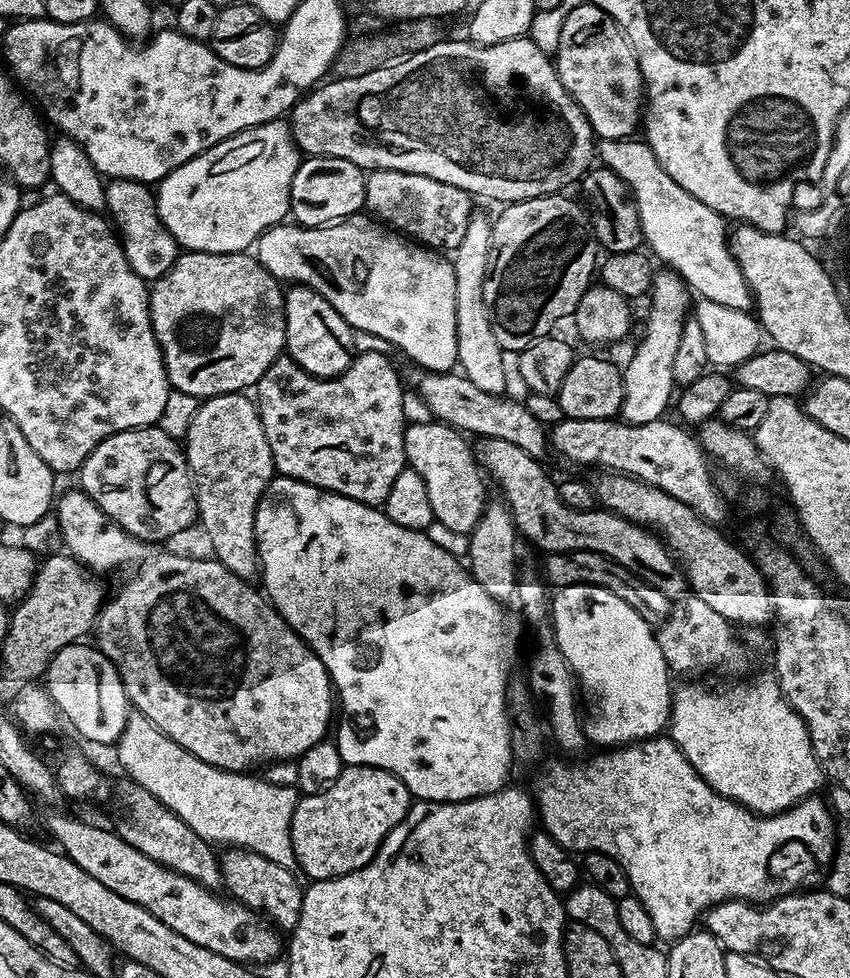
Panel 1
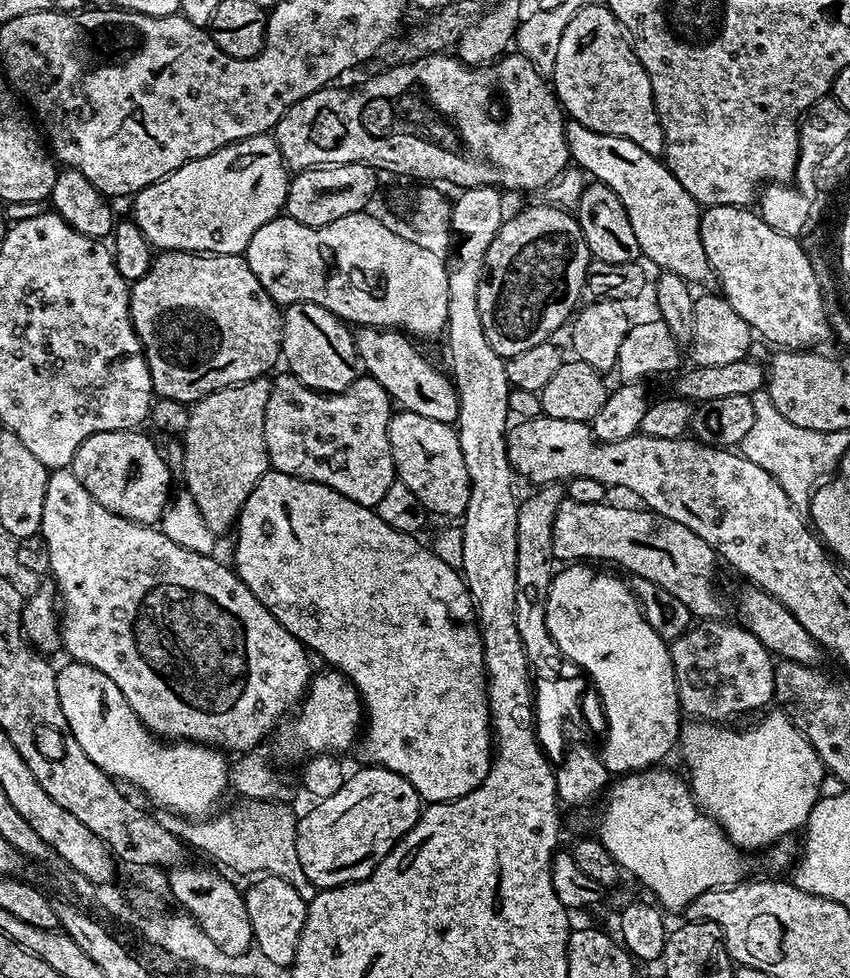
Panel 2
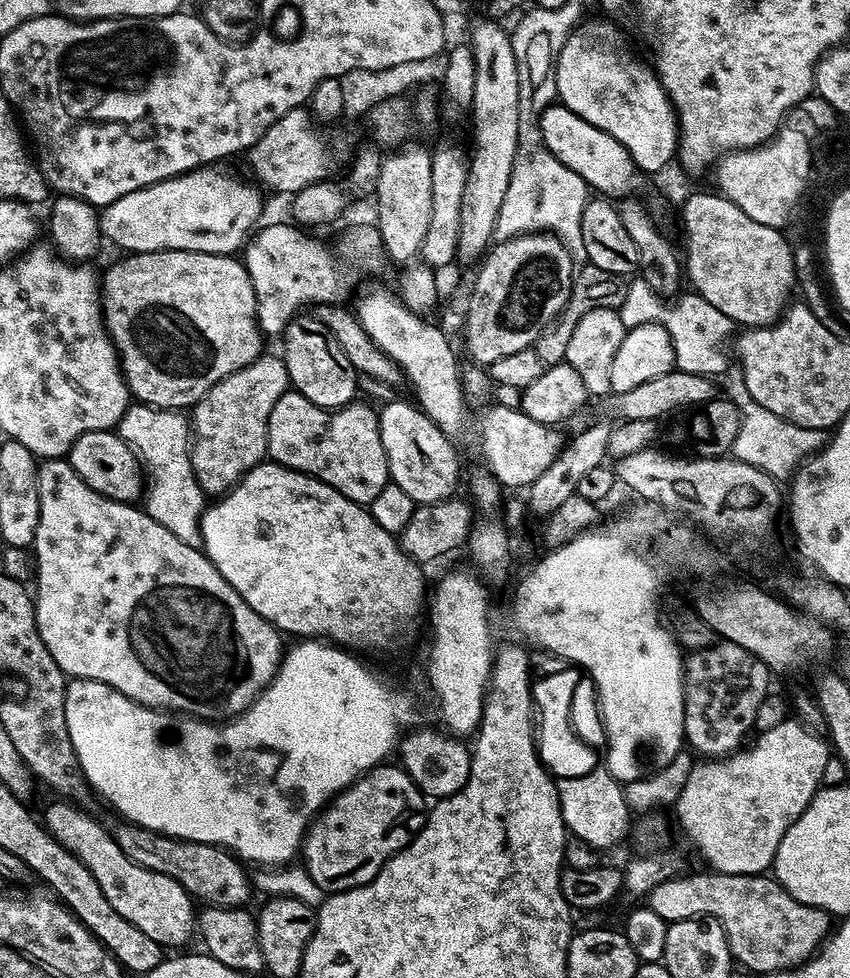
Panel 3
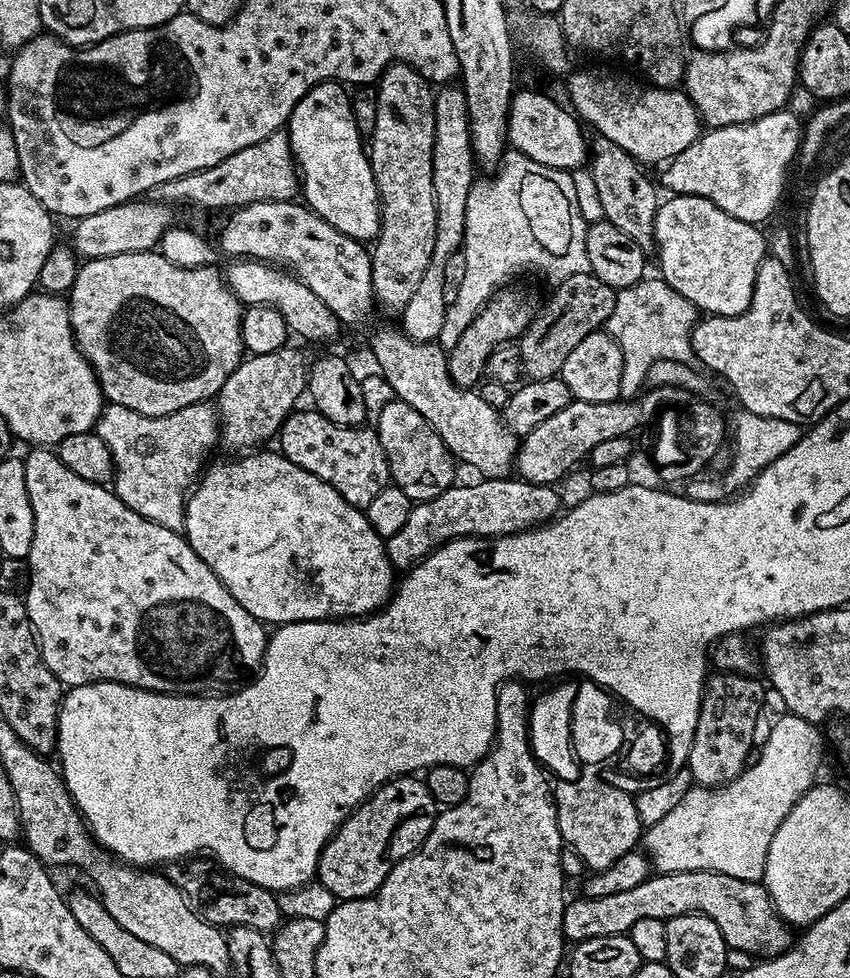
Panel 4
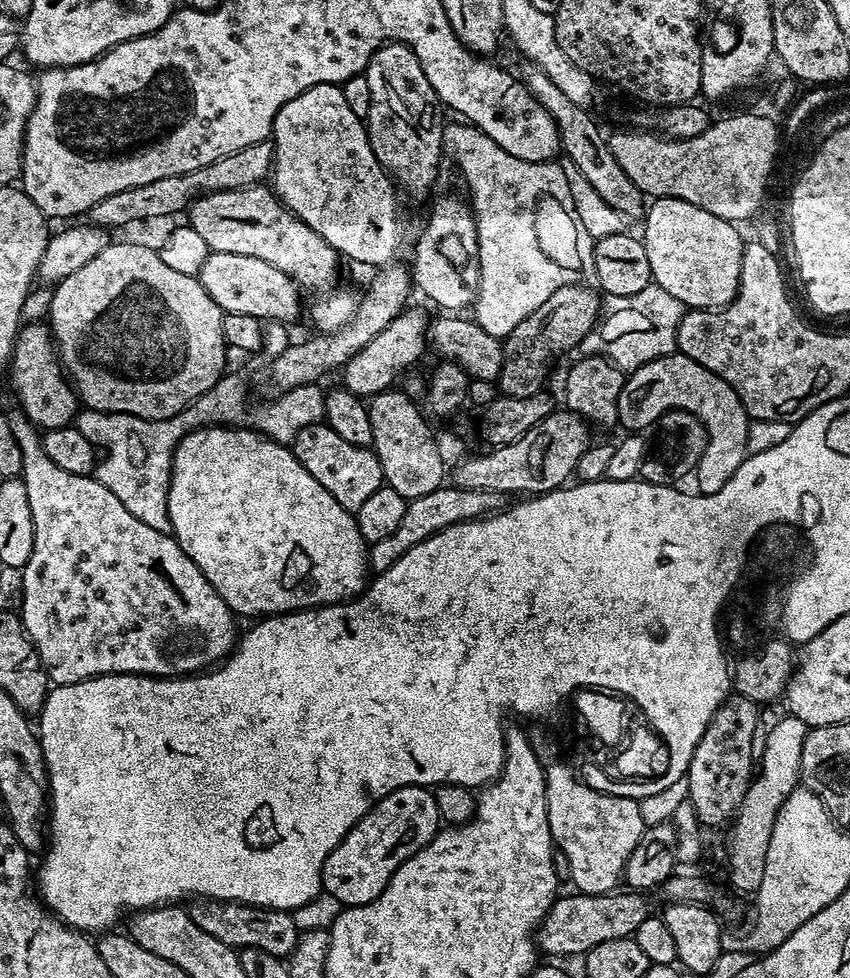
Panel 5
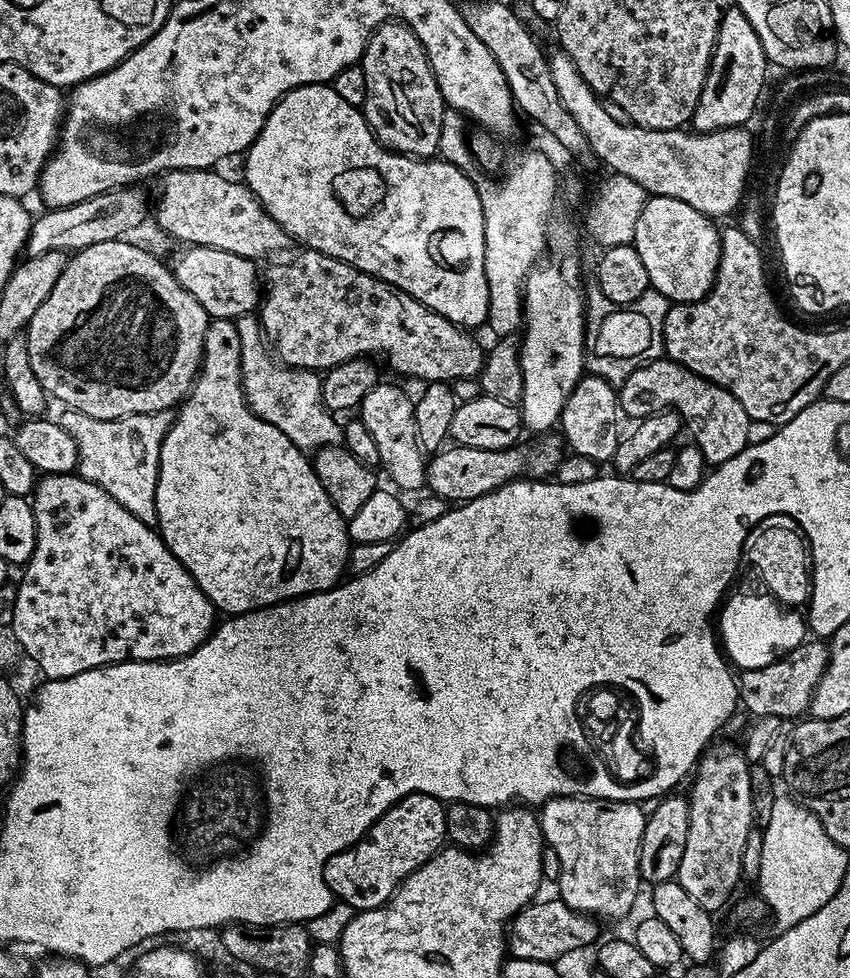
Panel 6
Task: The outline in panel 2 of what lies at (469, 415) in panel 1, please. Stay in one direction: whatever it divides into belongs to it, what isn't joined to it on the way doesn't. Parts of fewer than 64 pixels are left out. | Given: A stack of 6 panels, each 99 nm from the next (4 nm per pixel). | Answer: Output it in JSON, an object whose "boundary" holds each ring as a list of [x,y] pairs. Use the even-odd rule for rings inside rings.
{"boundary":[[[360,326],[353,331],[352,337],[363,371],[373,376],[403,411],[422,414],[422,418],[434,418],[434,422],[443,424],[455,425],[459,421],[460,400],[456,397],[456,385],[412,345],[415,343],[405,333],[390,328]]]}

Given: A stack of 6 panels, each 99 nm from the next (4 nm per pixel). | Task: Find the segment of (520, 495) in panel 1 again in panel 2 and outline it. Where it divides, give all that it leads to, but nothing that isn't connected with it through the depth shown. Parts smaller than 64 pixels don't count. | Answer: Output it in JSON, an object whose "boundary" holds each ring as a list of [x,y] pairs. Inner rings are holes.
{"boundary":[[[565,498],[560,503],[558,514],[555,515],[554,533],[551,535],[551,550],[553,559],[558,562],[600,562],[609,560],[620,568],[625,568],[628,574],[638,578],[649,579],[663,589],[674,594],[675,598],[684,602],[696,618],[716,618],[721,615],[724,600],[716,589],[716,551],[698,534],[686,530],[682,522],[674,522],[674,518],[666,518],[662,514],[645,510],[643,507],[619,508],[613,502],[586,506],[582,502],[574,502]]]}

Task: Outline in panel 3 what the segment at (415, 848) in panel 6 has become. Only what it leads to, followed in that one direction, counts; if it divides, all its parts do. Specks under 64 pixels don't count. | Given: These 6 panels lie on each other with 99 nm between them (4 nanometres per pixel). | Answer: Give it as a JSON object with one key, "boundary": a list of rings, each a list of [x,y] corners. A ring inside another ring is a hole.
{"boundary":[[[385,762],[371,768],[365,776],[358,777],[349,788],[339,792],[332,803],[309,823],[302,845],[302,867],[310,874],[310,878],[314,878],[321,893],[345,892],[371,882],[386,861],[401,852],[428,821],[429,801],[403,767],[393,764]]]}

